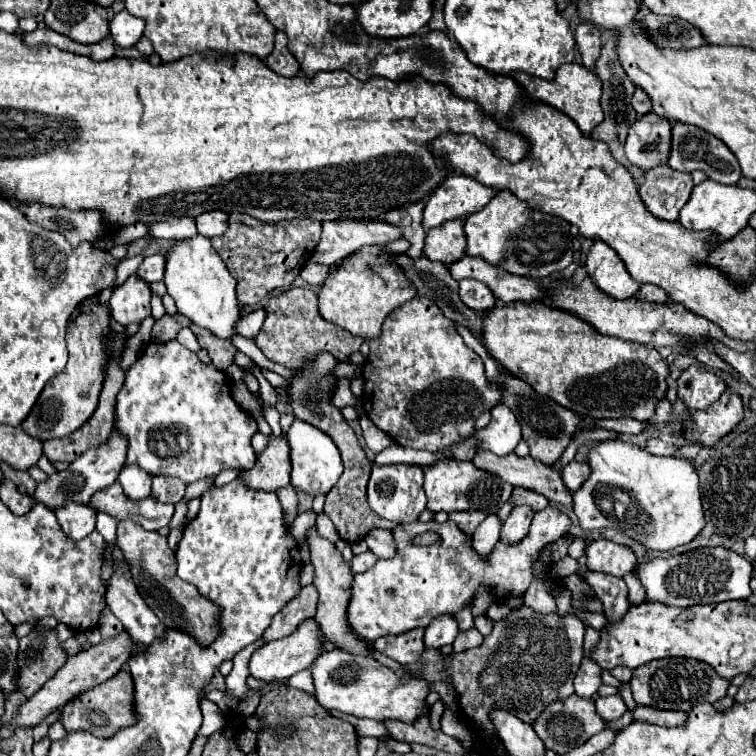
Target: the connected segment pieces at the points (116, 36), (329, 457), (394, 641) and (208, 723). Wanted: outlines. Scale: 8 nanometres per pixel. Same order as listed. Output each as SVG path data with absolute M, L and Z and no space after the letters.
M126 9L116 13L110 21L110 35L118 47L132 47L144 31L144 19L130 15Z
M298 419L288 429L286 441L290 447L290 461L292 461L292 487L310 495L320 495L320 493L326 495L342 475L342 459L338 447L320 429Z
M424 629L406 631L400 635L386 635L386 637L380 637L374 641L374 649L386 657L396 659L402 665L410 665L410 663L418 661L424 651L422 635L424 635Z
M202 697L202 701L200 701L200 707L202 707L204 721L202 721L202 727L200 727L198 735L202 735L202 737L210 737L214 731L218 731L218 729L224 725L226 715L224 715L224 711L218 709L216 703L212 703L212 701L204 699L204 697Z

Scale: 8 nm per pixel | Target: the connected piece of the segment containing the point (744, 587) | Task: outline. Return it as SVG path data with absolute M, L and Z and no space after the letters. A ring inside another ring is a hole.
M700 547L682 555L674 557L656 557L648 563L642 563L634 569L638 581L642 583L646 595L644 603L662 603L662 605L672 605L672 607L692 607L692 605L706 605L706 603L720 603L720 601L730 601L730 599L746 599L752 595L750 591L750 579L752 579L752 563L746 561L742 555L724 549L724 547Z

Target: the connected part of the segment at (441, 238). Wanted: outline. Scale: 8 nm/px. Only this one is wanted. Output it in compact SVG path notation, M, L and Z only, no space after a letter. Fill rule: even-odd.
M450 219L448 223L428 231L424 241L424 255L446 265L460 259L464 255L462 225L464 225L462 219Z

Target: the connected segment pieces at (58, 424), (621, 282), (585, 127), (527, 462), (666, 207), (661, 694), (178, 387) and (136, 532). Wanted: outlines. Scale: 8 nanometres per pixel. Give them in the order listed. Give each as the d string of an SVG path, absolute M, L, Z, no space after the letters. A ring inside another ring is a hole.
M96 305L88 315L78 315L74 323L68 327L66 333L66 345L70 353L68 365L52 383L48 383L48 387L44 387L36 405L22 423L22 431L40 441L50 441L70 435L90 419L98 403L100 383L104 379L104 363L108 361L106 345L102 341L102 337L110 333L108 313L110 313L108 305Z
M596 241L586 257L590 279L614 299L630 299L638 291L638 283L630 277L622 259L602 241Z
M568 63L564 67L560 67L556 71L556 79L554 81L544 81L544 79L536 79L530 75L514 75L514 79L524 87L528 99L532 101L542 101L552 105L554 109L562 111L564 115L568 115L582 133L590 133L604 117L602 117L602 109L600 109L600 95L602 95L602 81L598 79L596 73L588 71L584 65L580 63Z
M480 451L480 455L474 457L474 465L478 469L502 477L514 487L536 491L544 495L548 501L572 505L572 493L564 487L560 473L556 473L552 467L540 461L534 461L532 457L518 457L514 453L498 457L488 451Z
M668 165L646 171L644 185L640 185L640 197L648 211L664 221L678 221L678 213L688 203L690 193L690 173L674 171Z
M658 659L648 665L642 665L634 669L634 675L630 679L632 695L638 705L654 707L654 709L674 709L674 711L690 711L692 707L700 703L716 703L718 699L726 697L728 681L718 677L716 671L702 661L696 659Z
M176 339L166 343L148 343L138 361L126 371L126 381L116 401L116 429L128 441L128 457L124 465L136 465L148 475L178 477L186 485L206 477L216 477L226 469L252 469L256 451L252 449L252 435L258 433L258 423L232 397L232 381L212 363L206 365L198 355Z
M120 521L116 535L118 535L116 545L124 553L124 559L138 587L138 593L144 597L144 601L154 611L154 615L166 627L190 631L192 637L200 639L200 643L212 643L212 639L216 637L216 629L214 629L216 627L216 607L212 607L212 603L208 603L208 599L204 599L196 591L196 587L178 579L176 559L174 559L174 553L166 537L154 531L144 531L140 525L132 521Z

